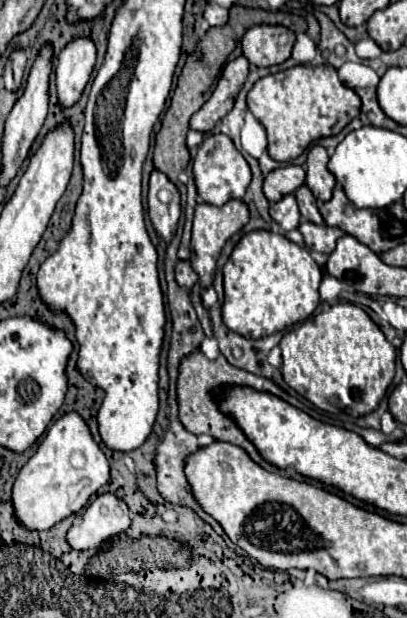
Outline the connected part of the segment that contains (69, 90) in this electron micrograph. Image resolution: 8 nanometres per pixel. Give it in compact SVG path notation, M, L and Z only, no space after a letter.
M85 36L85 38L75 38L71 40L59 54L59 64L57 64L57 92L59 92L59 104L63 108L73 106L91 72L95 66L95 42Z

